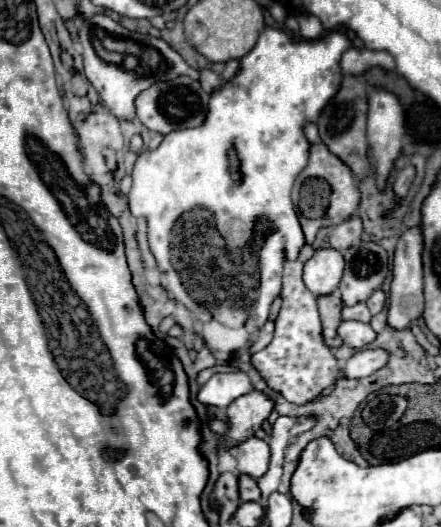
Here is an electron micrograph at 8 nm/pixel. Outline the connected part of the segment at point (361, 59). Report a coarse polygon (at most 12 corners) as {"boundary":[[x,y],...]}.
{"boundary":[[368,48],[342,56],[344,74],[362,74],[370,66],[392,70],[392,56]]}

